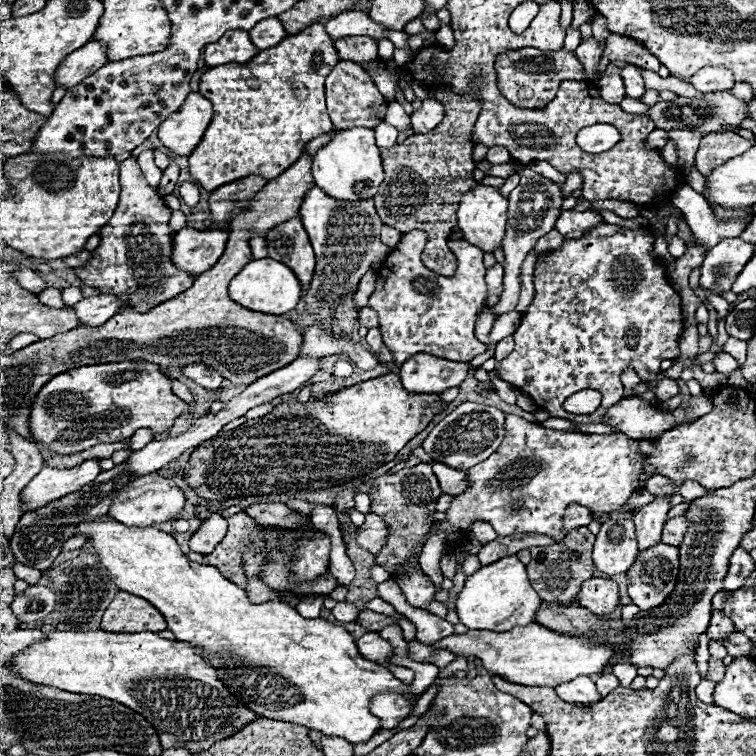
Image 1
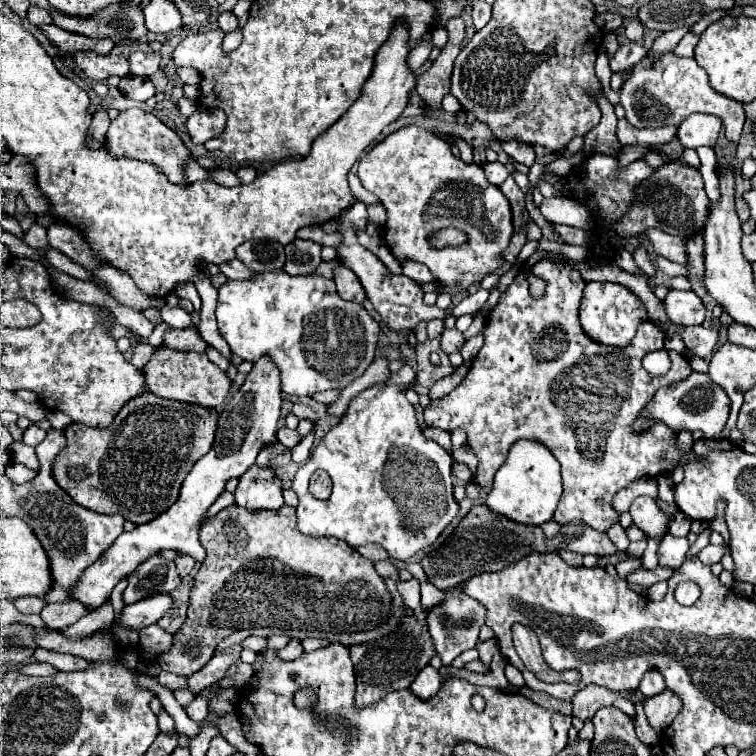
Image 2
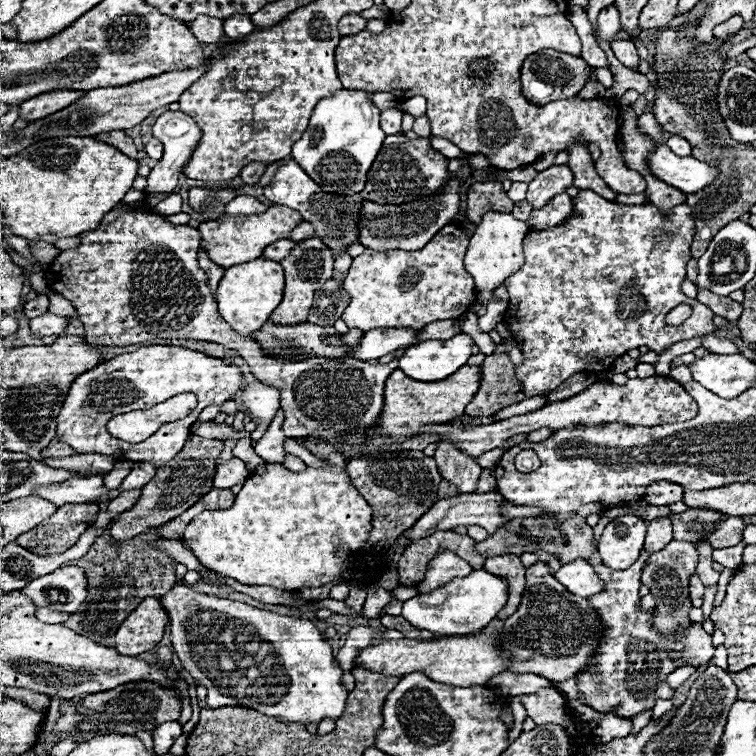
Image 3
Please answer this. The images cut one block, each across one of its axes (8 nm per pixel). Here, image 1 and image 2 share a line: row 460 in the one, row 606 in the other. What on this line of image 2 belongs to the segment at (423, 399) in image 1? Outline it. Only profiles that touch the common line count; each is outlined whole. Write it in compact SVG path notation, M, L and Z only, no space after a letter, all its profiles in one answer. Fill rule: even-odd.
M232 504L220 510L200 528L200 542L206 548L206 560L194 576L186 620L180 632L174 634L174 644L170 646L170 652L164 652L156 660L162 670L172 672L176 676L190 676L198 672L212 658L218 642L236 630L254 628L254 634L258 636L286 634L290 638L300 640L332 638L334 642L350 646L356 642L368 642L388 636L398 629L400 618L404 616L404 604L397 590L397 577L384 578L384 586L370 560L360 556L344 540L338 540L334 536L312 538L298 532L296 510L292 506L282 506L280 510L270 512L250 512ZM354 584L358 584L358 588L362 588L362 584L370 584L370 588L382 588L382 592L389 591L392 604L390 596L388 600L342 600L342 596L346 596L346 592L350 592Z

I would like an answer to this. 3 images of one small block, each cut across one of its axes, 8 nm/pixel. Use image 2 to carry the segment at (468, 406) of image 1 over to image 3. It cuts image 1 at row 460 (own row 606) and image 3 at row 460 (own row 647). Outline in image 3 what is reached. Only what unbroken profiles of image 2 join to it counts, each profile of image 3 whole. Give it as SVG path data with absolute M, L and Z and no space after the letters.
M440 440L434 452L434 460L442 478L448 480L452 486L456 486L458 492L470 494L476 490L482 468L476 464L474 458L456 448L456 444Z

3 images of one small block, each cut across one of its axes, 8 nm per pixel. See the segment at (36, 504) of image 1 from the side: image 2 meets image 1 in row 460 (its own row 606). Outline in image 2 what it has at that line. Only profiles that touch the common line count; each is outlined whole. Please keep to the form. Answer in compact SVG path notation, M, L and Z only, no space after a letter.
M264 356L254 364L242 388L224 406L224 412L220 412L214 444L210 452L204 454L192 466L190 474L184 478L178 500L166 512L162 512L162 516L156 516L152 522L140 524L132 532L122 532L116 538L116 542L90 568L86 568L86 572L82 572L78 584L70 588L70 598L84 604L88 610L96 610L110 596L112 588L120 582L120 578L126 578L136 570L140 562L166 548L186 552L192 558L196 558L196 562L202 563L206 552L198 540L200 520L204 512L210 508L210 504L214 504L214 500L224 492L224 484L230 478L240 478L250 468L250 464L254 464L254 460L258 466L269 467L273 458L288 450L280 442L274 447L262 448L266 446L266 442L272 442L276 438L276 422L280 418L280 406L282 406L280 372L278 368L274 368L272 360Z

